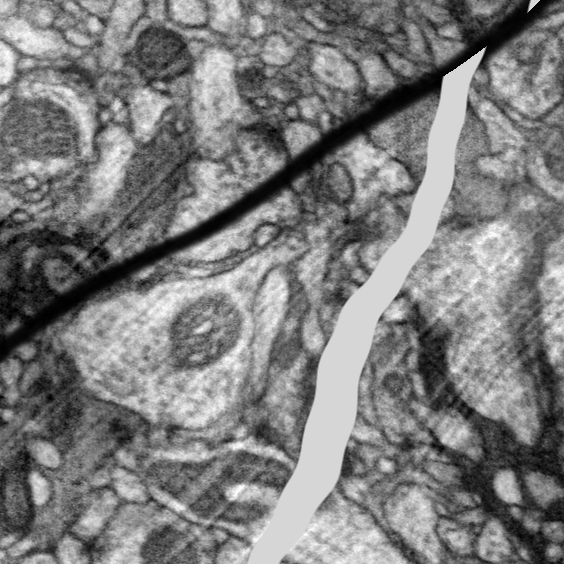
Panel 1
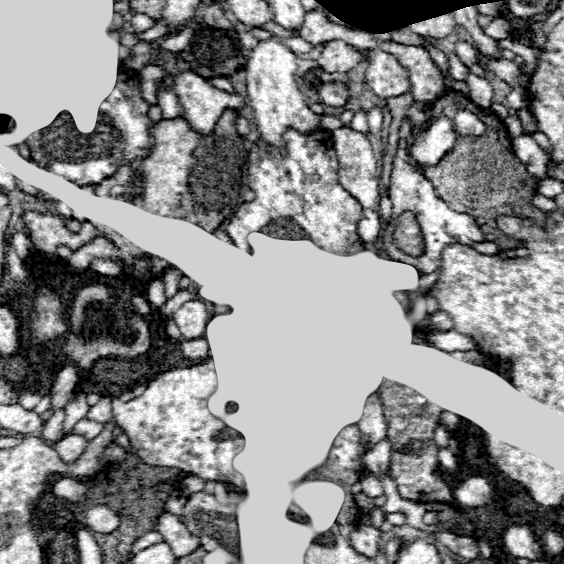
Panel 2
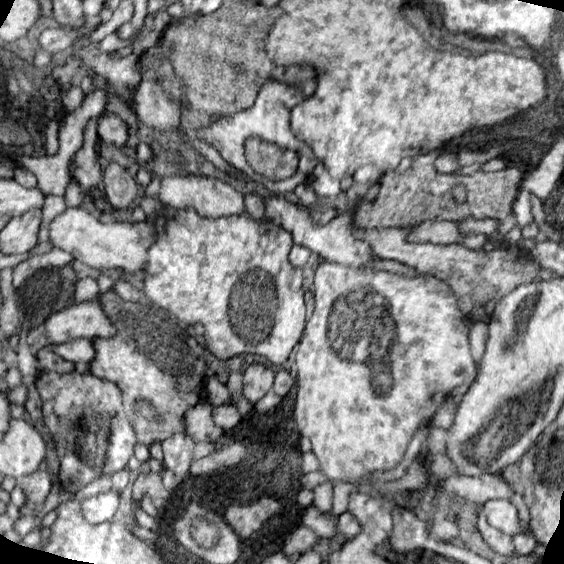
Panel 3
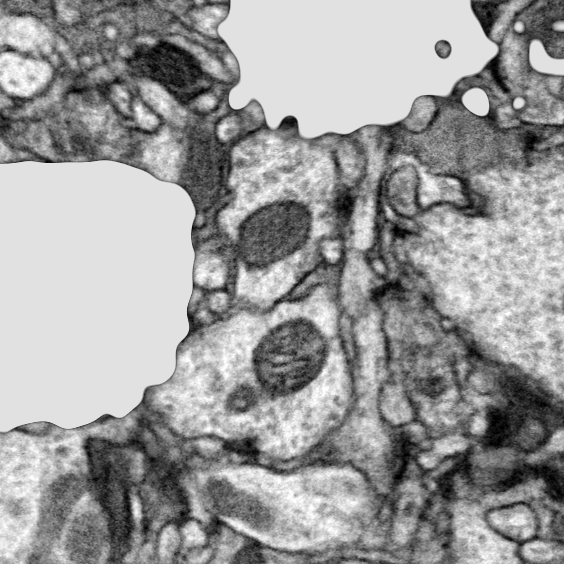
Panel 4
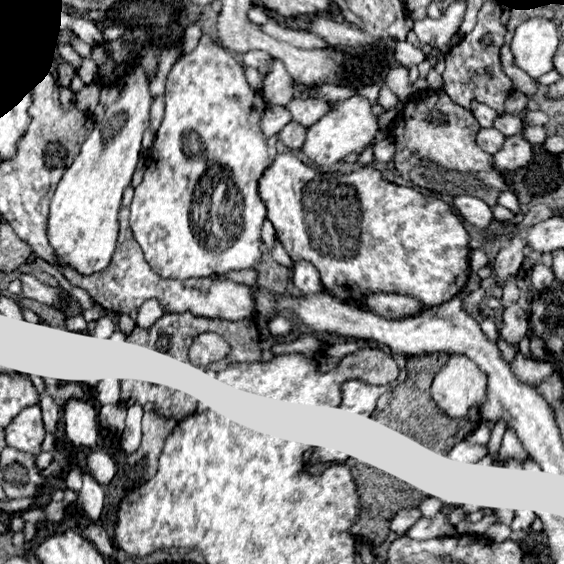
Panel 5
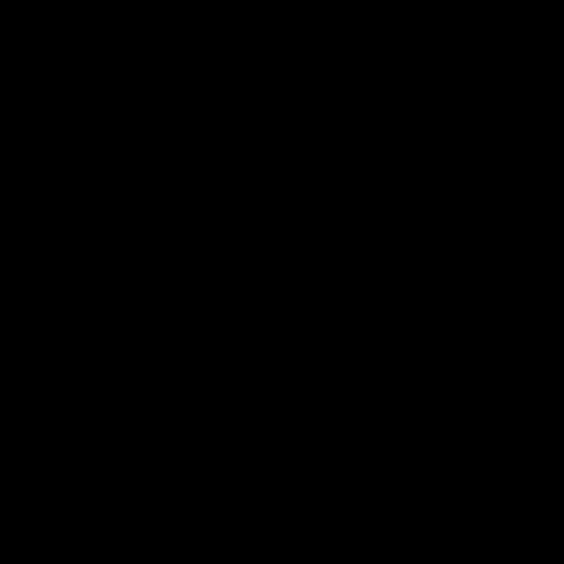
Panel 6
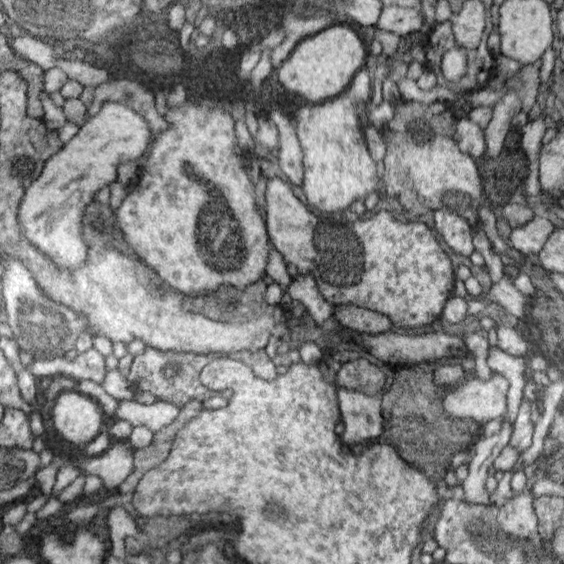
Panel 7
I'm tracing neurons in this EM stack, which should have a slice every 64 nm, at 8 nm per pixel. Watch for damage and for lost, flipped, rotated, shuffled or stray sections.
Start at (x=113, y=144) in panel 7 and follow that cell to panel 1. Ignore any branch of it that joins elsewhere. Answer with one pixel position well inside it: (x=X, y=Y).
(x=257, y=491)

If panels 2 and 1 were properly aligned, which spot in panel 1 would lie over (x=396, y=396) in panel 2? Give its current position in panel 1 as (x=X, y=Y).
(x=333, y=311)

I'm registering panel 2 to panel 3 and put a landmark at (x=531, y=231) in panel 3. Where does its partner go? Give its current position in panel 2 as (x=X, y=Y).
(x=388, y=523)

